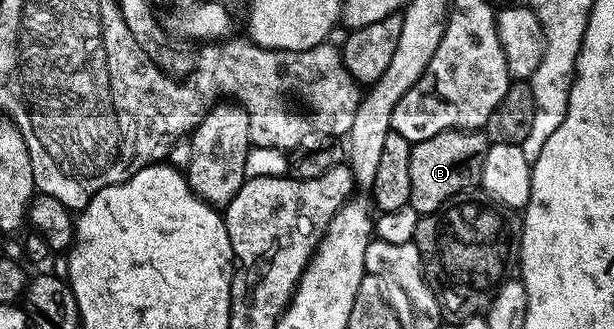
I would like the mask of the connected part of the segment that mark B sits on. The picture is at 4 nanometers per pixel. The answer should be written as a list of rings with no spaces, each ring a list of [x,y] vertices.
[[[445,130],[428,140],[413,143],[410,148],[412,192],[409,206],[416,208],[419,216],[436,214],[451,200],[462,196],[457,194],[477,187],[482,181],[484,156],[491,145],[482,130]]]

